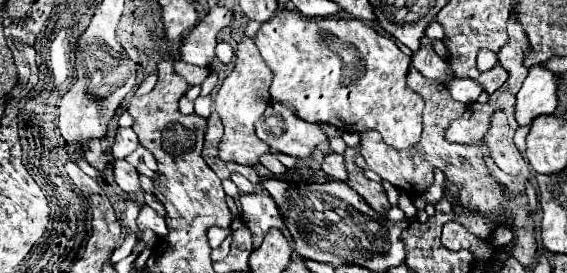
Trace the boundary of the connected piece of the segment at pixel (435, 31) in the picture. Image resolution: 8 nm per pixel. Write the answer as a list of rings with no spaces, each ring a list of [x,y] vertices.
[[[432,20],[420,40],[420,50],[412,54],[412,68],[416,68],[424,78],[448,84],[454,78],[454,74],[452,74],[447,60],[441,59],[432,50],[432,42],[442,36],[444,36],[442,26],[436,20]]]

